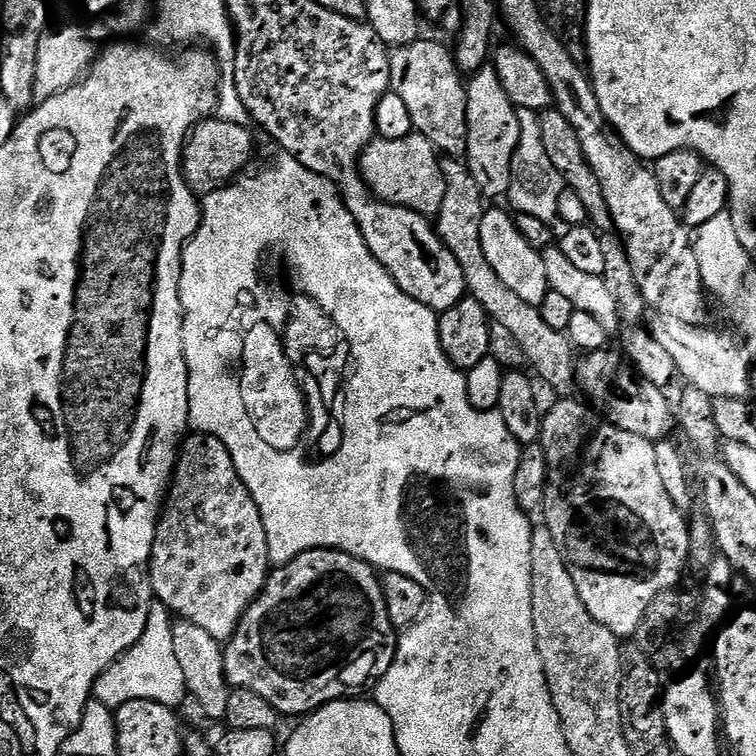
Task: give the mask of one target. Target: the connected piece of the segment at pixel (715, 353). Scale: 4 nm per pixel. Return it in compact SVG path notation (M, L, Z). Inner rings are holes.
M667 312L656 315L648 325L649 333L672 358L675 371L679 377L682 376L686 380L685 383L702 390L712 399L718 397L745 399L750 390L751 357L741 347L739 349L724 340L703 338L697 328L699 328L697 325L671 316Z

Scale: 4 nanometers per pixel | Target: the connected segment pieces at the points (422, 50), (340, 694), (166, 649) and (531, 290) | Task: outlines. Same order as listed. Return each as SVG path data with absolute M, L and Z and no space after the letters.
M421 38L412 44L395 49L390 59L392 88L396 97L404 103L404 109L408 111L411 127L419 135L425 136L445 157L446 155L452 156L448 158L463 157L468 151L468 90L465 77L456 66L455 55L449 49L447 52L438 41Z
M315 548L309 552L298 554L289 564L281 564L269 575L268 581L264 583L264 588L259 596L252 601L249 608L244 611L244 617L240 620L240 625L236 627L236 632L231 640L227 641L223 649L225 678L233 689L243 690L253 697L265 700L276 712L281 712L284 716L296 716L303 718L310 712L316 712L322 706L326 706L335 700L346 700L356 698L361 695L363 688L375 689L376 683L383 678L390 670L392 663L384 657L381 650L382 638L374 633L370 625L370 608L364 605L364 592L352 581L352 576L348 573L348 568L344 565L346 561L345 553L337 552L334 548Z
M153 615L148 621L148 629L129 652L124 652L103 674L96 679L94 700L105 707L115 710L123 703L134 699L152 699L175 709L176 704L186 699L182 669L175 658L172 641L173 621L167 615Z
M492 207L485 211L481 220L481 228L477 230L483 254L491 264L491 268L512 293L516 293L522 301L539 307L548 293L548 270L545 257L531 247L516 226L515 219L508 213Z

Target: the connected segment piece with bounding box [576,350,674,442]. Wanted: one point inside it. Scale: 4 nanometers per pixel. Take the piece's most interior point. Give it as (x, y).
(640, 408)

